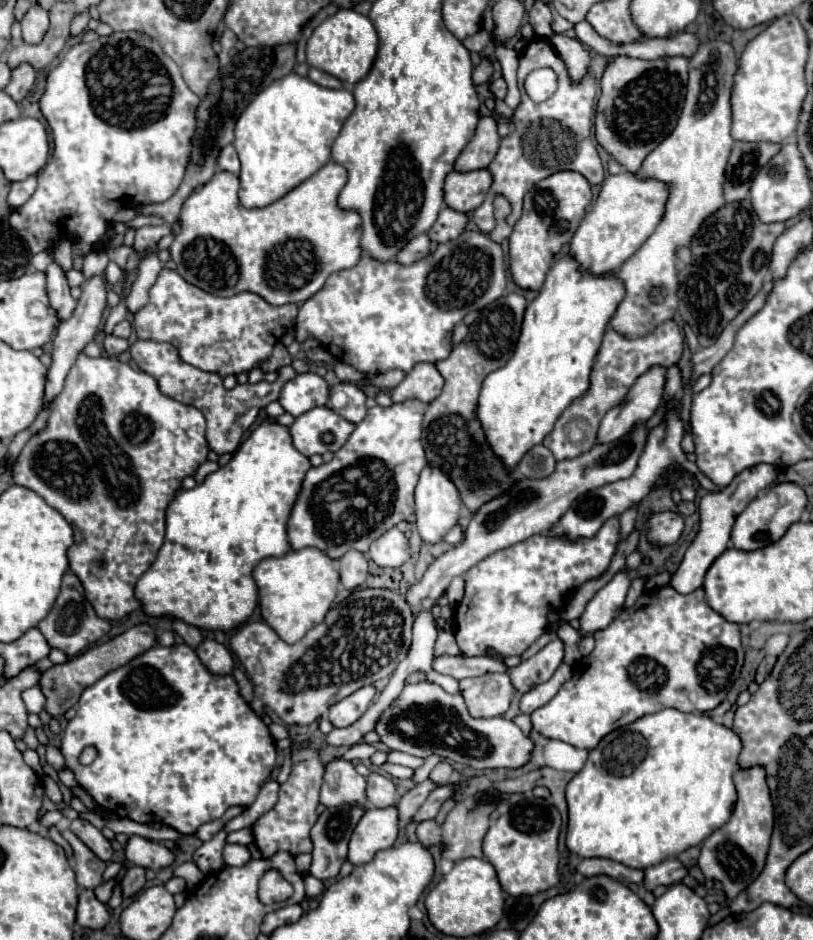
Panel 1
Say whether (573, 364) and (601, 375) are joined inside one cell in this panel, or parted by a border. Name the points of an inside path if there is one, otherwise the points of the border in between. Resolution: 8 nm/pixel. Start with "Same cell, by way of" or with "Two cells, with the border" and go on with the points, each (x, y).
Two cells, with the border (556, 423), (562, 412), (575, 399), (583, 396), (590, 387), (590, 374), (607, 329)

